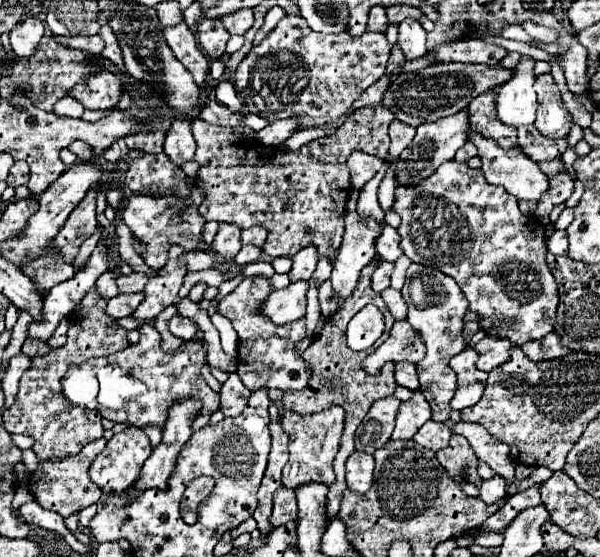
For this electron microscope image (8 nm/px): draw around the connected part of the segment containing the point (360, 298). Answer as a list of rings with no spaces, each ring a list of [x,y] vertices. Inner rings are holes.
[[[375,260],[361,270],[359,282],[357,282],[355,290],[351,292],[351,296],[345,300],[343,308],[335,316],[327,318],[323,330],[315,336],[311,346],[305,350],[303,358],[305,358],[305,364],[309,364],[307,368],[311,370],[309,384],[301,392],[285,392],[283,400],[281,400],[287,410],[301,412],[301,414],[309,414],[311,410],[327,410],[331,406],[341,406],[345,410],[345,430],[343,430],[343,438],[341,438],[341,448],[339,448],[339,452],[335,456],[335,482],[329,486],[329,494],[327,494],[327,510],[325,510],[327,522],[325,522],[325,526],[329,526],[329,522],[337,516],[339,504],[341,504],[341,498],[343,498],[343,490],[347,488],[347,484],[345,484],[345,462],[351,456],[351,452],[355,450],[353,434],[357,430],[357,424],[361,424],[361,420],[365,418],[365,412],[369,410],[369,406],[377,398],[391,396],[395,392],[395,388],[397,388],[397,382],[393,378],[393,370],[395,370],[393,364],[385,364],[385,368],[381,370],[381,376],[369,376],[369,374],[361,372],[361,360],[367,354],[370,354],[372,350],[376,349],[377,345],[373,345],[369,350],[357,352],[347,346],[347,338],[345,338],[347,322],[351,320],[353,314],[357,314],[367,304],[375,304],[383,312],[385,319],[385,330],[375,344],[381,344],[389,337],[391,326],[393,326],[395,320],[393,320],[391,312],[387,310],[385,302],[381,300],[381,296],[371,290],[371,274],[373,274],[373,270],[375,270]]]

